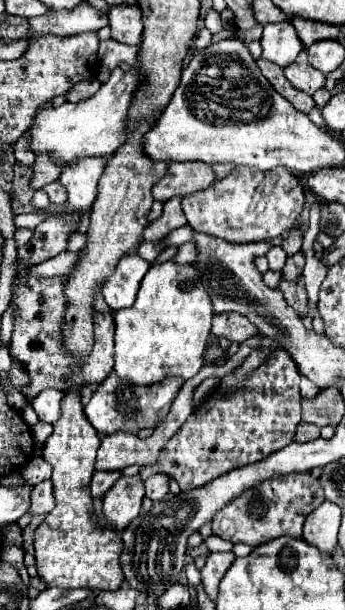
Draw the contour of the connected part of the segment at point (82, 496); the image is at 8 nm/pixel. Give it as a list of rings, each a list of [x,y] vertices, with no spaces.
[[[73,384],[63,392],[61,416],[53,424],[53,434],[43,446],[43,458],[53,466],[53,488],[55,508],[47,514],[43,524],[35,530],[35,562],[39,578],[51,588],[87,588],[87,590],[117,590],[123,582],[119,566],[119,552],[123,548],[121,536],[113,528],[99,528],[91,518],[91,496],[89,482],[93,476],[95,454],[101,440],[97,430],[89,424],[83,404],[81,386]]]

